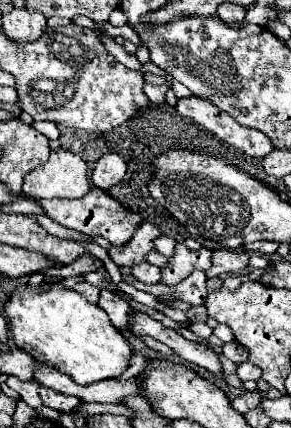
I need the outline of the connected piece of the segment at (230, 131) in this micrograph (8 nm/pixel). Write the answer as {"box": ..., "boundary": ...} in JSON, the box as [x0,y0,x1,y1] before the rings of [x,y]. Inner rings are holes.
{"box":[176,95,274,159],"boundary":[[[198,95],[178,99],[176,111],[182,117],[196,121],[206,131],[214,133],[218,139],[244,151],[250,157],[262,159],[274,149],[270,139],[262,131],[238,125],[238,121],[234,121],[234,117],[230,117],[228,113],[222,113],[222,109],[218,109],[210,101],[202,99],[202,97],[198,99]]]}

